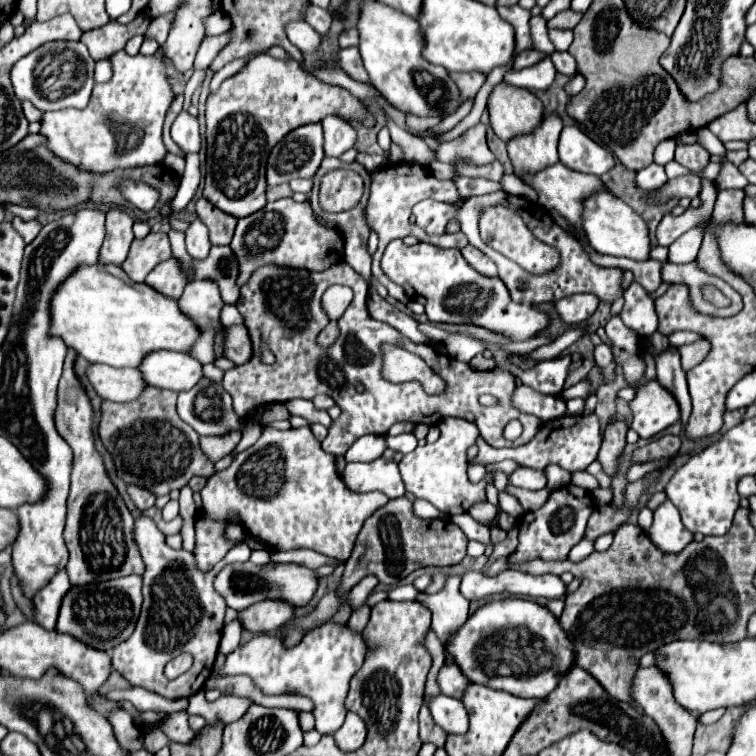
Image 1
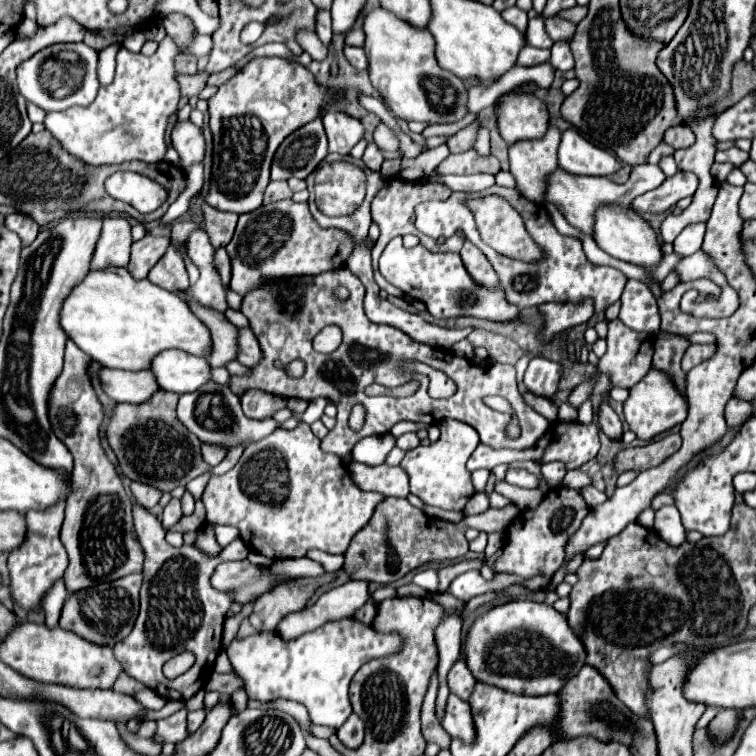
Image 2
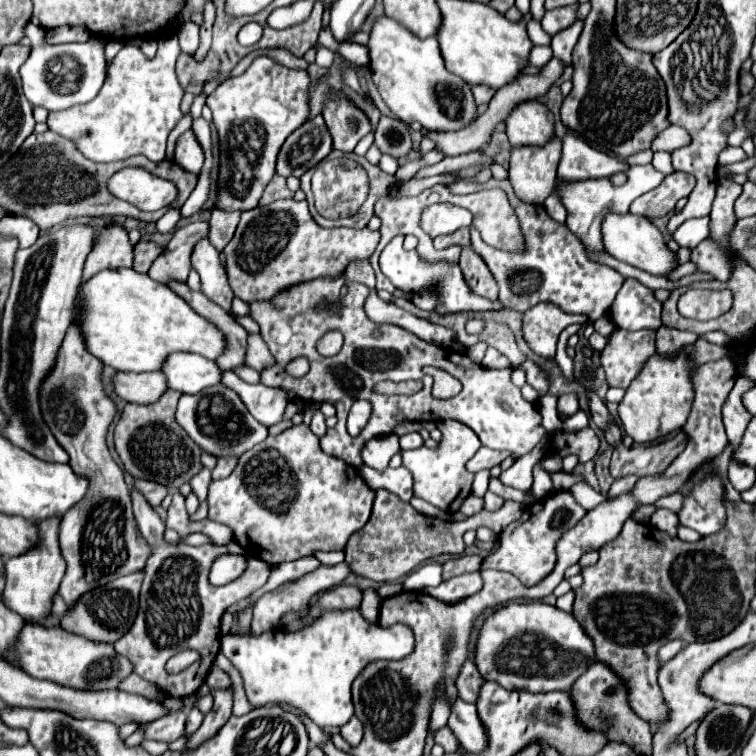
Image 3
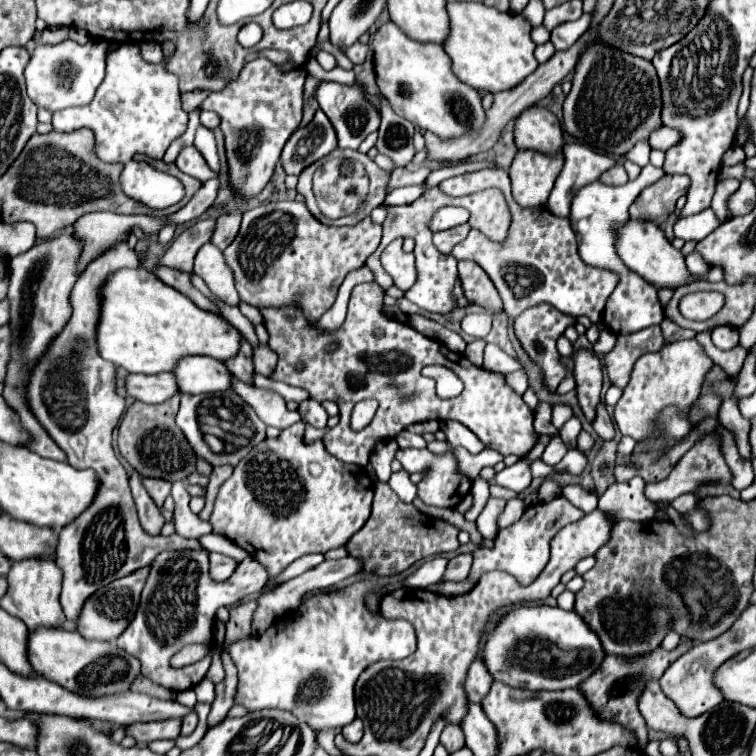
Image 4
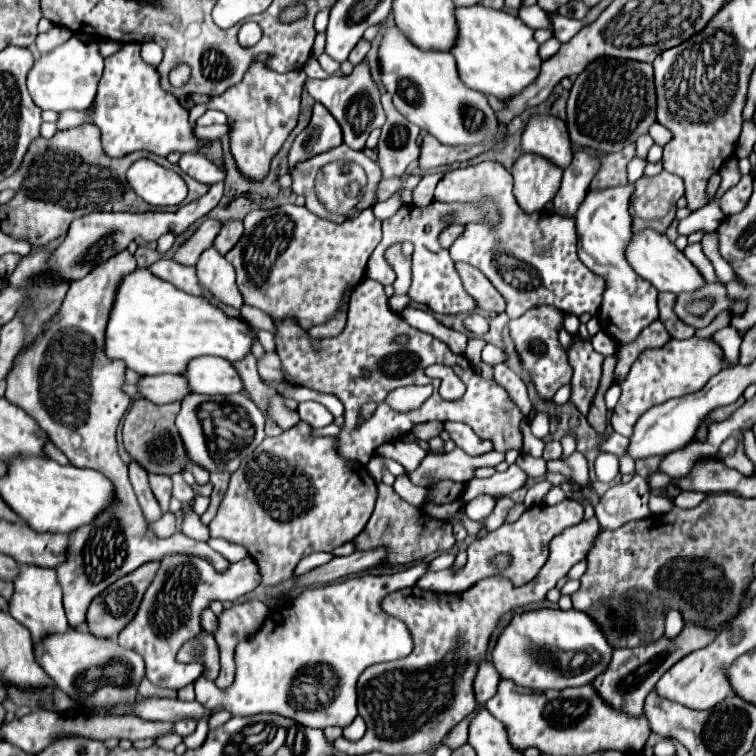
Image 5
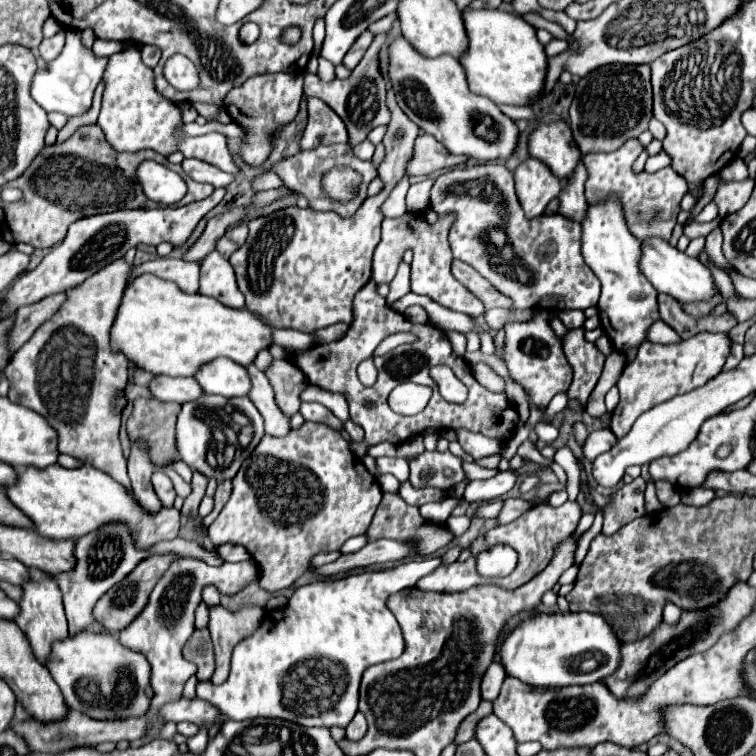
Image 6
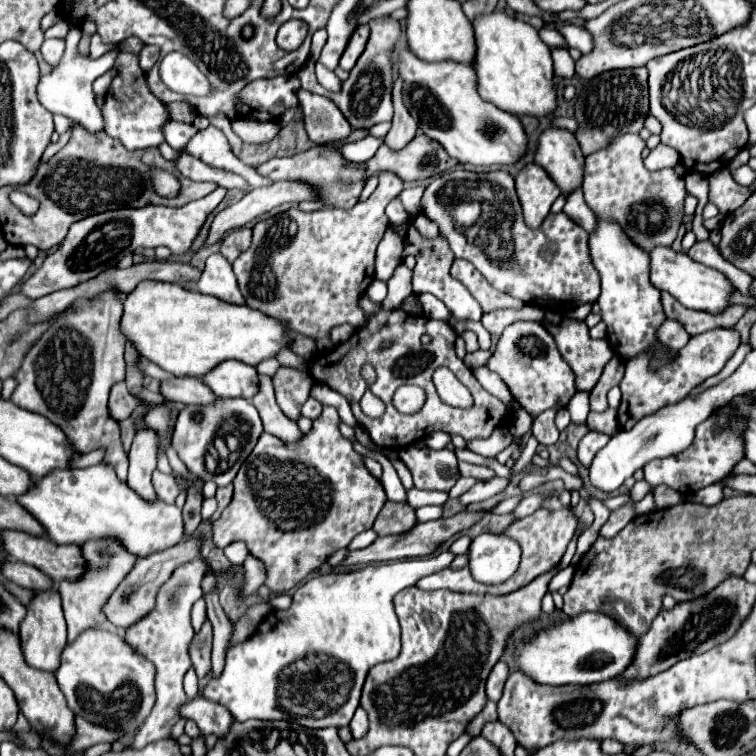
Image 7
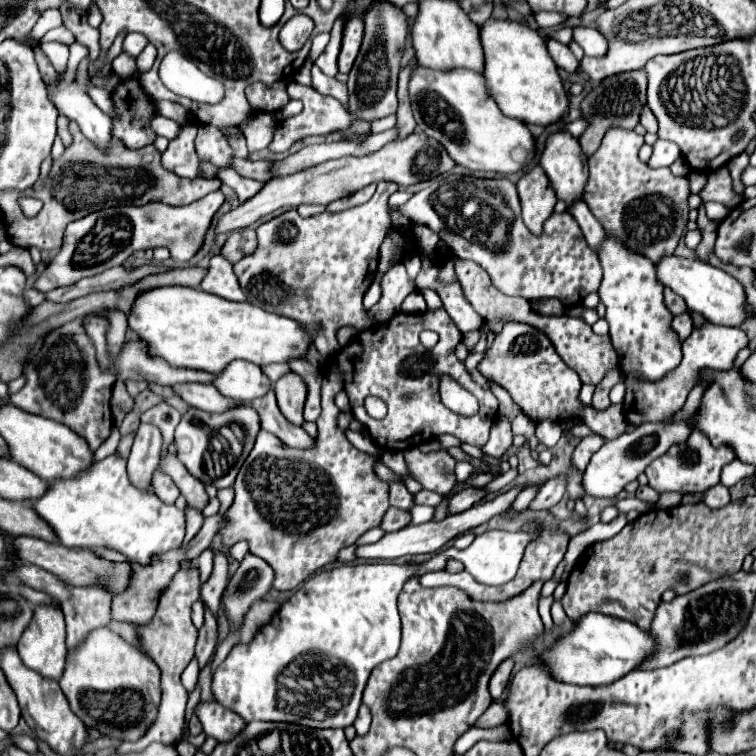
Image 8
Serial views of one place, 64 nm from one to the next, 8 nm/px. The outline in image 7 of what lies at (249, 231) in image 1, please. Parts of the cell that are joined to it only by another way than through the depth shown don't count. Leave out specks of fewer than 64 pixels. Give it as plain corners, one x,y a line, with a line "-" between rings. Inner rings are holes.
396,78
394,82
392,98
394,98
394,118
392,118
392,128
386,134
386,144
392,150
400,150
416,136
418,124
414,122
414,118
410,116
408,108
402,102
402,80
400,78
-
382,172
378,188
366,202
358,202
350,210
340,208
324,208
318,212
302,212
298,208
290,208
286,214
262,220
254,226
254,240
250,250
242,252
234,266
234,274
240,286
240,292
246,298
250,308
262,310
264,314
288,322
294,332
300,332
312,338
318,346
318,352
330,352
334,348
330,340
330,330
340,324
352,324
360,328
364,324
364,312
360,308
362,296
362,280
364,292
374,280
374,256
380,244
380,236
384,236
384,228
388,228
386,206
388,202
404,188
402,180
392,172

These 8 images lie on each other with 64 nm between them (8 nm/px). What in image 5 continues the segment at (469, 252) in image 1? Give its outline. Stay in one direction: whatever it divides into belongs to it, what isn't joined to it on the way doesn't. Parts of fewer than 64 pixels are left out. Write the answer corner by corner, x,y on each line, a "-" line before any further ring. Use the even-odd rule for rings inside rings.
456,262
456,272
462,278
466,292
476,300
478,308
484,312
504,312
506,302
502,300
500,292
486,280
486,276
464,262

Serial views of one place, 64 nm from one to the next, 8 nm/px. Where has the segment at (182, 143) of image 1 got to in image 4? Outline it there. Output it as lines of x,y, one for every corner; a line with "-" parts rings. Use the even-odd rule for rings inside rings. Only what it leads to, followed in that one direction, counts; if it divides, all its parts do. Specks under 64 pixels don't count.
184,146
182,148
180,156
176,158
176,166
184,174
188,174
188,176
196,176
200,182
216,178
216,172
210,170
210,166
206,164
206,160
202,158
202,154
194,146

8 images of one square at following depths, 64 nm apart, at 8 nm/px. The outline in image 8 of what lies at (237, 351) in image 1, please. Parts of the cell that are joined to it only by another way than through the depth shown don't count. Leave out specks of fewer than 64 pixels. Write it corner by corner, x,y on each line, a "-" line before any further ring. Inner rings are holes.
294,372
282,376
274,384
274,392
276,392
278,408
284,414
284,418
294,426
302,426
304,424
302,408
306,400
306,384
302,382
302,378

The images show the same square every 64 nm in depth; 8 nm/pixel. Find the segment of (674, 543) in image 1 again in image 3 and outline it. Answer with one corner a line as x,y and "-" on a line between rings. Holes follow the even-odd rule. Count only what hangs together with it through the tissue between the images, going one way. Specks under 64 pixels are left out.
656,510
656,512
654,512
654,516
650,518
650,522
652,522
656,528
660,528
660,530
668,532
670,536
676,536
678,516
676,516
674,512
670,512
670,510

